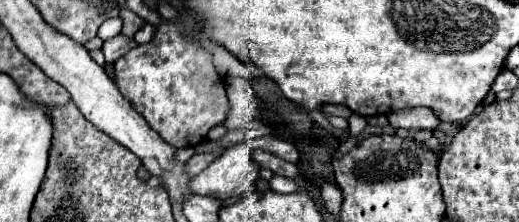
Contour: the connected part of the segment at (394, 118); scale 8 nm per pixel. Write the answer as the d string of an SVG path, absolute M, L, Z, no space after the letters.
M411 107L389 113L389 124L395 129L435 131L441 125L441 121L437 119L435 111L429 107Z

